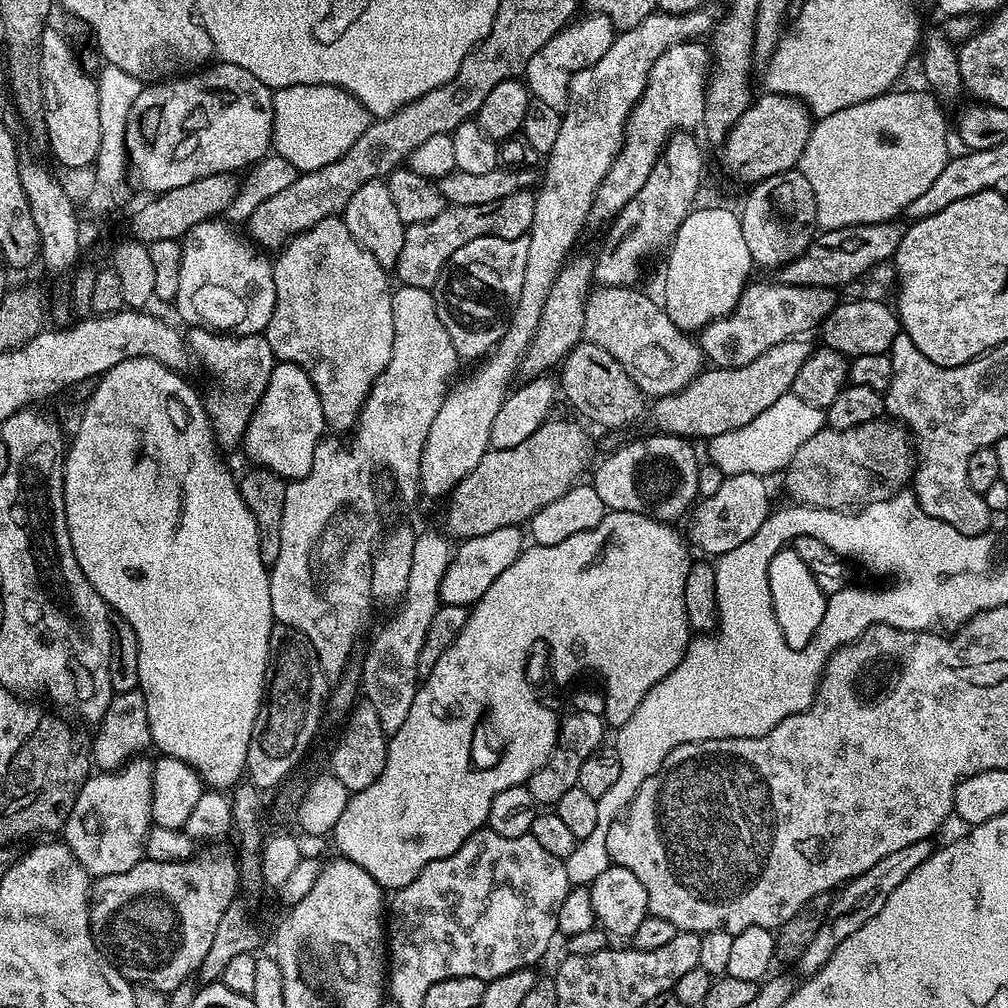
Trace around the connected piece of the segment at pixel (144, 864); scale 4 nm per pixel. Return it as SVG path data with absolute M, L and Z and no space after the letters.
M202 856L191 860L175 860L174 862L154 862L147 858L141 858L134 867L126 870L126 874L101 876L95 881L94 895L91 897L88 909L88 917L92 923L92 935L98 938L101 949L111 957L115 967L119 968L121 974L129 982L135 982L137 985L148 984L154 990L165 994L173 992L179 984L185 983L191 977L188 976L191 972L193 975L199 969L206 954L210 954L210 945L214 943L214 933L218 931L218 922L222 922L222 914L226 914L226 908L238 896L238 892L236 892L236 890L238 891L237 861L232 858L226 860L216 856Z

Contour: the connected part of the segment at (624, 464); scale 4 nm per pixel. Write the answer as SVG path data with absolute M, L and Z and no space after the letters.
M651 434L645 440L632 440L612 452L596 468L596 477L590 480L593 488L598 490L605 509L613 512L637 512L643 516L652 516L655 520L676 522L680 515L687 513L697 503L699 490L699 468L696 452L683 436Z

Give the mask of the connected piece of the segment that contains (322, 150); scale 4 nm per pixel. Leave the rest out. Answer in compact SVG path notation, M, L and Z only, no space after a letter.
M299 84L277 88L272 94L272 148L275 155L290 162L297 173L313 172L322 166L330 166L341 160L346 152L362 138L370 123L367 110L360 105L355 96L329 84Z

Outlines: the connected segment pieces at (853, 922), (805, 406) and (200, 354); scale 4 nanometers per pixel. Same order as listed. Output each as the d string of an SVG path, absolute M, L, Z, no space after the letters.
M931 839L919 840L910 846L902 846L902 850L894 850L894 854L886 854L886 858L882 858L882 862L874 862L874 866L870 866L870 870L849 880L831 897L828 915L824 917L822 926L818 926L818 934L814 934L814 942L810 942L806 954L802 954L802 958L798 962L801 977L807 978L815 974L826 964L830 954L834 954L837 946L846 942L846 938L850 938L850 934L854 934L854 930L858 930L858 926L870 922L870 918L874 918L874 914L878 914L878 910L882 910L886 898L890 898L890 894L894 894L894 890L898 890L900 883L906 882L907 876L914 874L914 870L918 870L918 866L922 866L922 862L926 862L926 858L930 858L930 854L934 850L932 843Z
M789 394L778 398L774 406L766 406L754 422L746 422L746 426L738 430L711 437L707 441L707 459L720 467L725 476L754 474L768 478L771 472L779 473L787 468L794 454L798 454L798 446L814 438L814 434L818 434L825 424L825 409L810 406L810 402L802 402L802 398Z
M189 327L186 339L191 355L196 356L220 379L224 388L233 388L236 392L216 392L212 396L212 404L207 405L206 411L212 422L212 434L221 449L232 448L241 443L244 431L248 429L248 419L252 410L260 401L260 391L268 383L272 367L278 363L270 350L267 335L241 336L221 334L211 328Z

